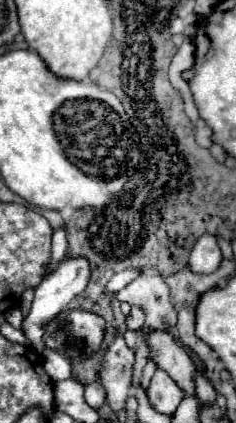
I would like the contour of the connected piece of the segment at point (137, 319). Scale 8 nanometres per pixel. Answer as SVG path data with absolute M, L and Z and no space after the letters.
M133 307L131 313L127 315L127 329L131 331L139 331L143 327L143 321L145 321L145 315L139 307Z

